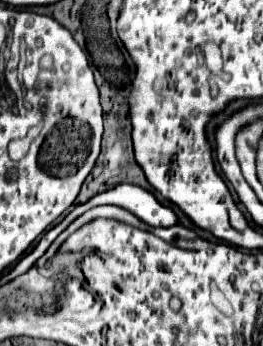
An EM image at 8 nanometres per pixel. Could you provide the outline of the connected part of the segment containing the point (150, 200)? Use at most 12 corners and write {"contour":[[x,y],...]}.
{"contour":[[141,186],[91,198],[91,208],[119,206],[153,228],[177,224],[173,210]]}

